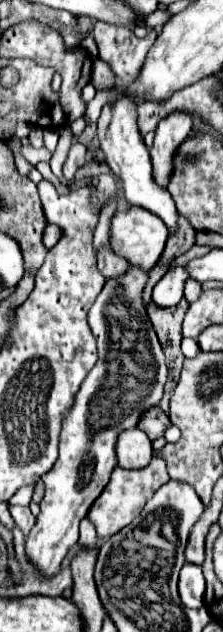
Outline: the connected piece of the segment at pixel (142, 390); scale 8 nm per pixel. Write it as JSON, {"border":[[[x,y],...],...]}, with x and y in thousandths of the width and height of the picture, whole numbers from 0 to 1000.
{"border":[[[592,424],[538,437],[538,443],[475,443],[457,462],[439,465],[422,484],[395,494],[395,513],[439,538],[439,573],[386,595],[359,611],[341,633],[305,652],[287,652],[278,687],[269,687],[269,722],[224,747],[197,750],[188,763],[206,769],[206,782],[179,794],[179,816],[117,854],[117,883],[152,892],[179,911],[233,915],[269,902],[278,886],[305,870],[350,858],[350,829],[395,813],[422,791],[475,772],[502,744],[529,737],[520,728],[520,696],[538,684],[601,677],[646,649],[709,642],[735,623],[735,611],[753,604],[753,582],[735,554],[709,541],[709,532],[682,519],[682,509],[655,497],[655,481],[637,475],[637,459],[655,453],[664,430],[637,424]]]}

